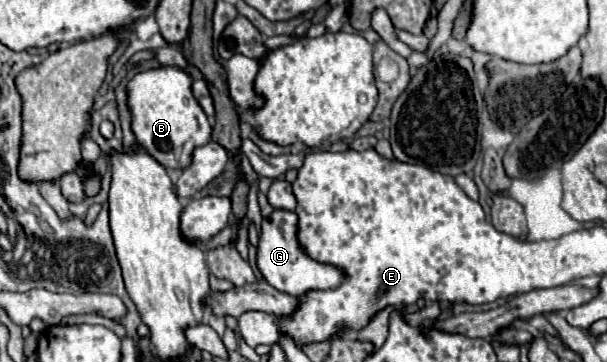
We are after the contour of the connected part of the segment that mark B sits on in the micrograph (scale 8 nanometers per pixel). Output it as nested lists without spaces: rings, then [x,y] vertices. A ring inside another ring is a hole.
[[[158,66],[158,68],[148,68],[138,72],[132,80],[126,84],[126,94],[128,94],[128,110],[130,110],[130,128],[138,140],[138,144],[156,160],[160,162],[166,170],[184,170],[192,164],[192,152],[198,146],[204,146],[210,136],[212,136],[212,124],[208,122],[208,116],[200,108],[198,100],[192,96],[192,76],[178,68],[178,66]]]

